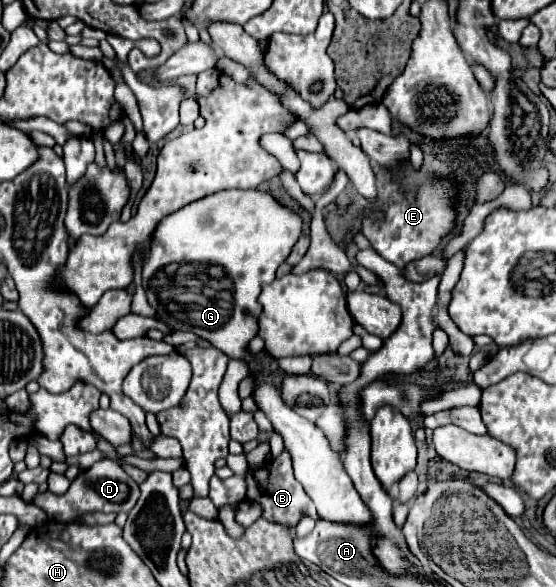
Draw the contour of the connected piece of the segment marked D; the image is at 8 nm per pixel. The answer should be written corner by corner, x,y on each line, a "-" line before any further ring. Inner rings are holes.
102,460
102,462
96,462
94,466
90,466
88,470
80,472
66,494
38,492
32,498
32,504
42,508
46,512
46,516
54,522
74,522
78,516
82,516
86,512
114,512
114,514
128,512
134,508
138,498
140,498
138,484
120,468
120,464
116,464
112,460

